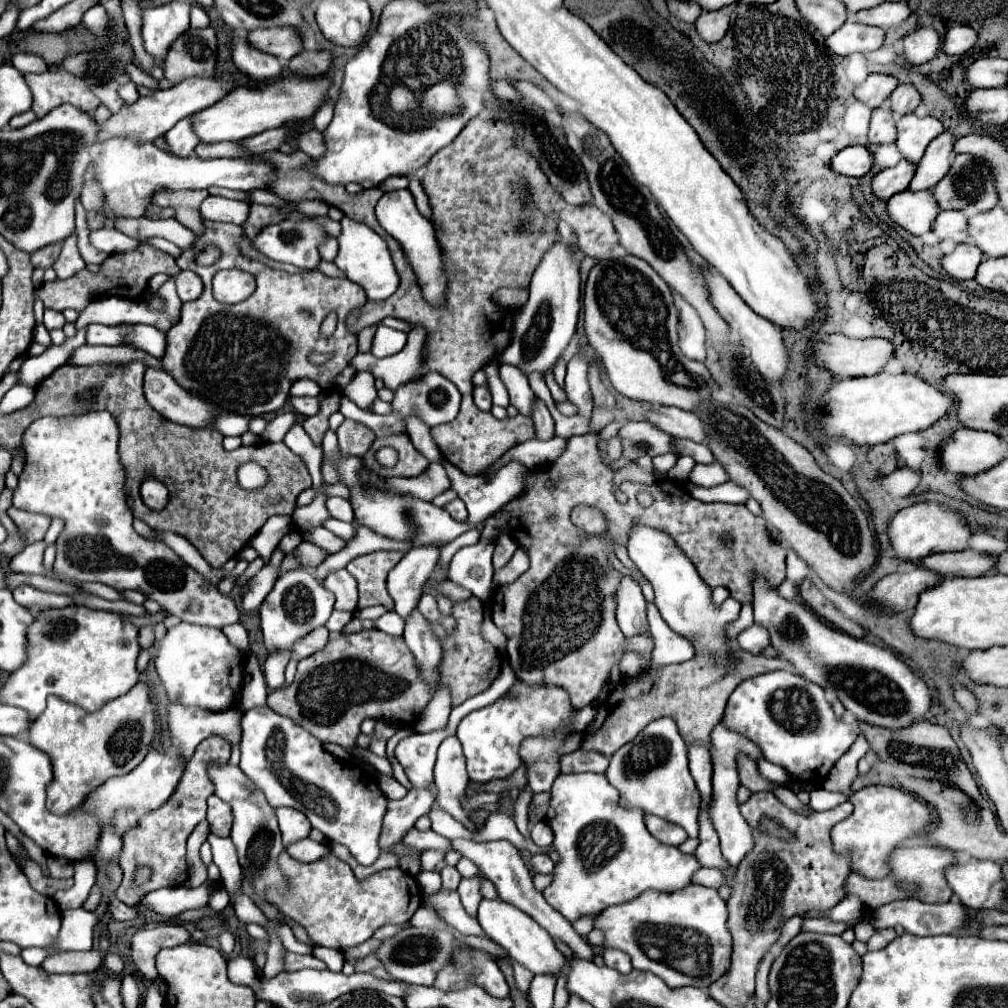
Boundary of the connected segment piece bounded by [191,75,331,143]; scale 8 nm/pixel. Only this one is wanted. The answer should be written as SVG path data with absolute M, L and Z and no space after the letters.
M281 77L277 81L269 81L269 85L259 85L257 87L237 87L233 91L229 91L223 99L219 99L215 105L201 109L197 113L193 113L191 121L193 121L193 131L199 137L201 143L221 143L221 141L241 141L245 137L263 133L267 129L275 129L281 125L287 125L289 121L305 121L309 117L313 117L321 105L321 101L325 101L325 97L329 97L329 89L331 89L331 79L327 77L313 77L313 81L301 81L301 77Z

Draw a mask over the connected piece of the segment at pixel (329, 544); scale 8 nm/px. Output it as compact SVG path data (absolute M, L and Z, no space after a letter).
M317 527L317 529L309 529L309 531L301 531L303 539L309 539L311 543L319 545L321 549L325 549L327 553L337 553L341 549L345 549L345 541L337 535L333 535L329 529L325 527Z

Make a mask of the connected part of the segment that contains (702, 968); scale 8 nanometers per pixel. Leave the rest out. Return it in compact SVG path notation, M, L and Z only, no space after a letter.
M687 885L675 893L643 893L639 899L633 899L623 905L615 905L605 909L599 917L595 917L595 929L603 931L603 947L619 949L631 957L631 963L639 971L651 971L661 977L669 987L709 987L721 975L729 971L731 965L731 949L733 939L727 929L727 903L719 897L719 893L711 887Z

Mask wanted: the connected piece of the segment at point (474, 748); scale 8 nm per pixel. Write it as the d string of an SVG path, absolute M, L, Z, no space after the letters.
M517 681L515 687L509 691L509 697L497 699L497 703L463 717L457 727L457 739L463 745L469 779L475 783L485 783L491 779L509 777L521 765L521 759L519 759L521 741L533 733L545 733L545 729L557 729L557 725L561 725L561 721L569 717L569 709L573 707L569 705L569 695L563 693L563 689L545 689L545 685L537 685L537 689L533 689L533 685L521 685L521 681Z

